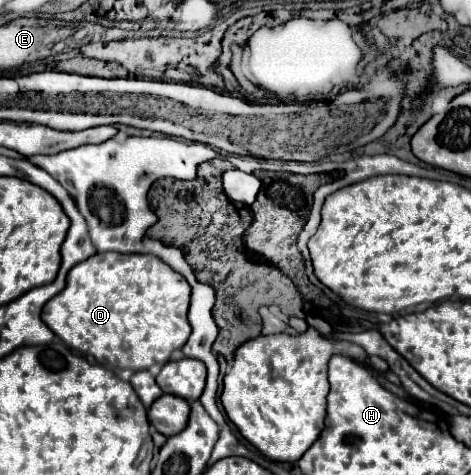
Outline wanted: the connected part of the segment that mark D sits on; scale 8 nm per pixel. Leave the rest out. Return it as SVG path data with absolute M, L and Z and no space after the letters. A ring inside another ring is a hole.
M95 253L83 263L77 263L67 273L67 283L57 297L45 303L41 319L69 347L95 357L101 365L115 369L141 371L159 363L165 365L175 349L181 349L189 339L191 325L187 321L191 287L183 275L173 271L155 255L123 255Z

